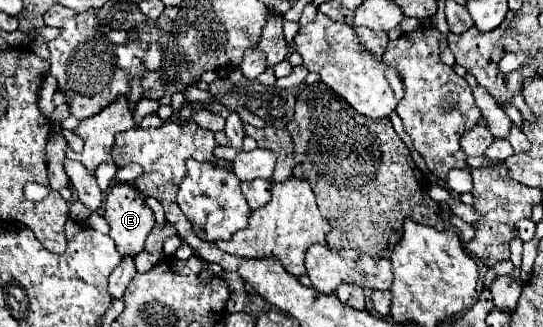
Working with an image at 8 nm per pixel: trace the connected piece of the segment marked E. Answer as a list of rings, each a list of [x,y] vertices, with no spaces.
[[[114,185],[106,195],[104,217],[110,223],[110,237],[120,255],[144,251],[148,233],[154,227],[154,211],[144,203],[144,195],[132,185]]]

